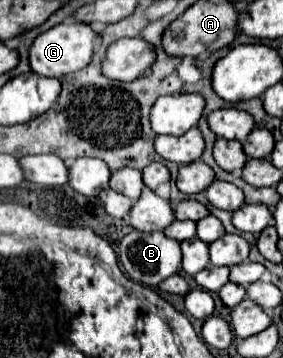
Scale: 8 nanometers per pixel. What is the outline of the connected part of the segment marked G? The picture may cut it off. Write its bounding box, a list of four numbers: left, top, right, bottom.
[28,20,98,78]

